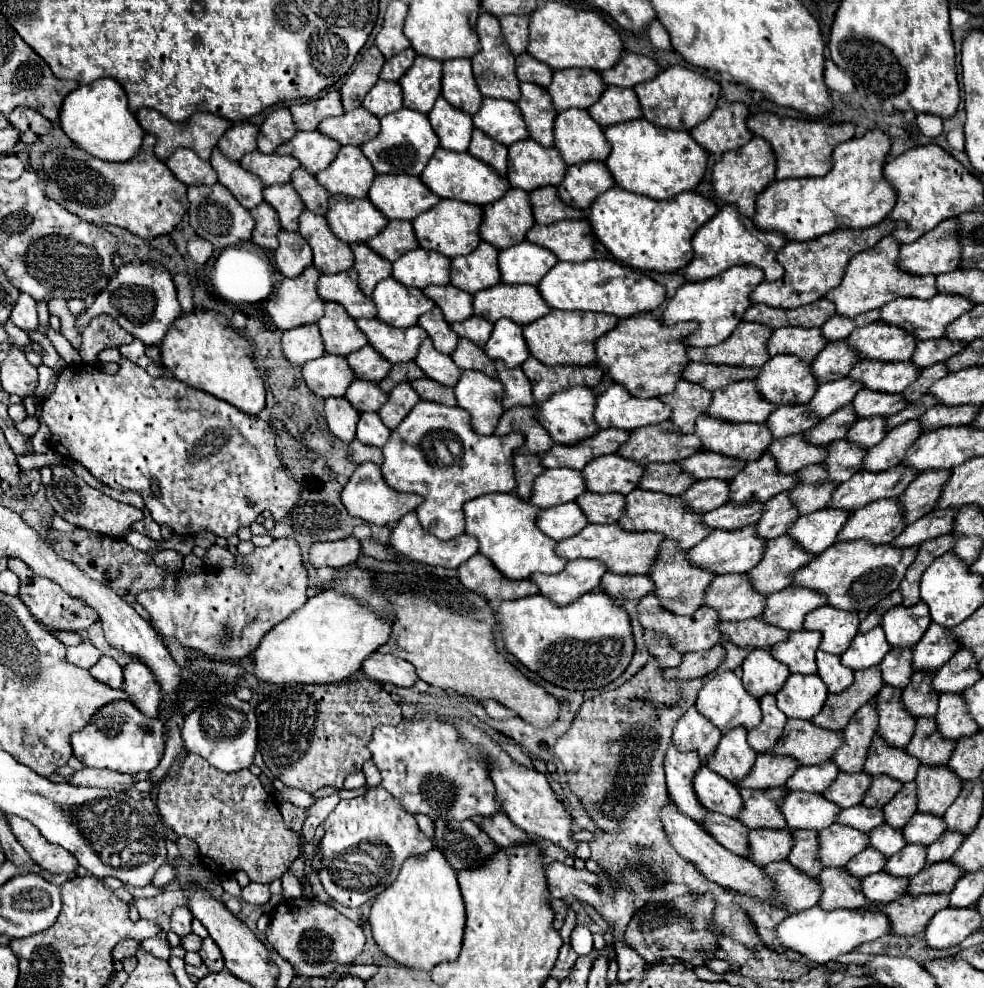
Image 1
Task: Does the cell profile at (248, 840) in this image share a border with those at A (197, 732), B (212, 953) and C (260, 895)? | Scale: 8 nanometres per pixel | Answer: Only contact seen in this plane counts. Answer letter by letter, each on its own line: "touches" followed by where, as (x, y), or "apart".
A: touches (214, 766)
B: apart
C: touches (260, 883)

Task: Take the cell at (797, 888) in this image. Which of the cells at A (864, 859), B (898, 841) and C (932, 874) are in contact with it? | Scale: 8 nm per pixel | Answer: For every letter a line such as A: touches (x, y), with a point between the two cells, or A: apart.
A: apart
B: apart
C: apart

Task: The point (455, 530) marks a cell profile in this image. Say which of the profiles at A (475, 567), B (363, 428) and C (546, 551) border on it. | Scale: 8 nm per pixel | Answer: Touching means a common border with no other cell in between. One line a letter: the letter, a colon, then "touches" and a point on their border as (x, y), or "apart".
A: apart
B: touches (387, 439)
C: touches (477, 497)

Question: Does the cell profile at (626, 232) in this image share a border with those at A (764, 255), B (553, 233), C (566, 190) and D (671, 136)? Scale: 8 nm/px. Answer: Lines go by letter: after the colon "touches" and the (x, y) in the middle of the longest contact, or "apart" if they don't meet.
A: touches (692, 239)
B: touches (591, 228)
C: touches (599, 195)
D: touches (652, 197)

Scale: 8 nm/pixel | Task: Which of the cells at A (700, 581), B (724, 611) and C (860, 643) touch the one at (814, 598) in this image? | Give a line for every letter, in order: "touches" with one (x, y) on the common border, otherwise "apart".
A: apart
B: touches (765, 605)
C: apart

